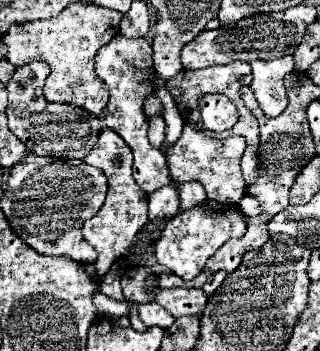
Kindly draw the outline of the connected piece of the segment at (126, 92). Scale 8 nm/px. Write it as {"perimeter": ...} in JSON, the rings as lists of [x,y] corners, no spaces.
{"perimeter":[[[117,34],[109,44],[101,46],[95,54],[95,72],[101,76],[101,80],[109,88],[109,102],[105,108],[105,124],[113,132],[117,132],[131,148],[135,160],[133,160],[133,178],[135,182],[149,194],[159,190],[161,186],[167,186],[171,182],[169,168],[165,154],[159,148],[153,148],[147,140],[147,128],[149,118],[145,114],[145,100],[155,90],[157,72],[153,66],[153,50],[151,44],[145,38],[125,38]]]}

